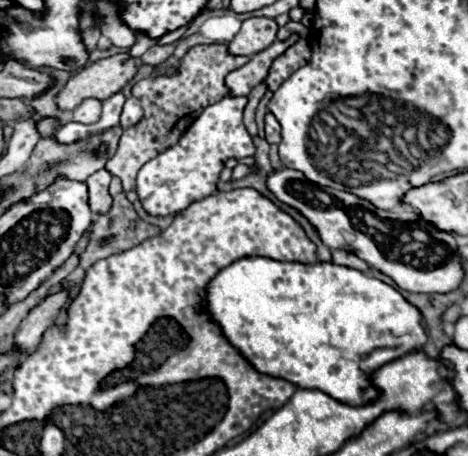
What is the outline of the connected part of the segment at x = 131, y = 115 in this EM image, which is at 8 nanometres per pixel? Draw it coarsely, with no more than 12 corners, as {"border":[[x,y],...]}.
{"border":[[126,98],[120,126],[130,128],[142,120],[140,100]]}

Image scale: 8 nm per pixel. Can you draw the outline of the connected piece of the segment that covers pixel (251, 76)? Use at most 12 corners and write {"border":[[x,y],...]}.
{"border":[[276,42],[254,54],[244,68],[230,72],[226,84],[232,96],[248,96],[264,82]]}

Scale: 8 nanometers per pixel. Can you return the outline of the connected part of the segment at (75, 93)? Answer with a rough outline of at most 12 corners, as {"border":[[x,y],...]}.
{"border":[[114,54],[80,70],[58,110],[106,100],[136,76],[136,58]]}

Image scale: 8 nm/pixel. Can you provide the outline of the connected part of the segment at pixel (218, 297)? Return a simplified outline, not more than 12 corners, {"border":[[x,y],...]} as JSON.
{"border":[[242,258],[208,312],[258,372],[348,406],[424,346],[420,310],[334,262]]}

